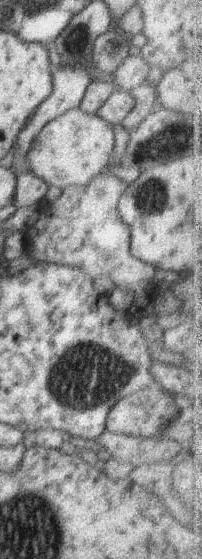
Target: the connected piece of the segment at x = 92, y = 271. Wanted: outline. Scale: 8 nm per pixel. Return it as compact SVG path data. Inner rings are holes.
M101 172L83 188L64 188L55 204L39 208L38 220L26 228L27 252L35 256L35 262L50 261L82 269L93 282L107 276L117 288L131 291L134 300L139 298L139 280L153 280L161 273L131 254L130 228L118 214L118 200L127 187L122 179Z

